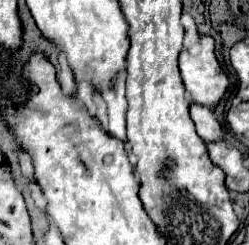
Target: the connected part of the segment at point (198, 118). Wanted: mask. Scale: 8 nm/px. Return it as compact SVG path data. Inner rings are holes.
M191 103L189 105L189 113L191 113L191 119L193 119L195 129L197 129L201 139L205 139L205 141L219 141L223 137L221 135L221 125L219 125L217 117L213 115L213 111L209 107Z

